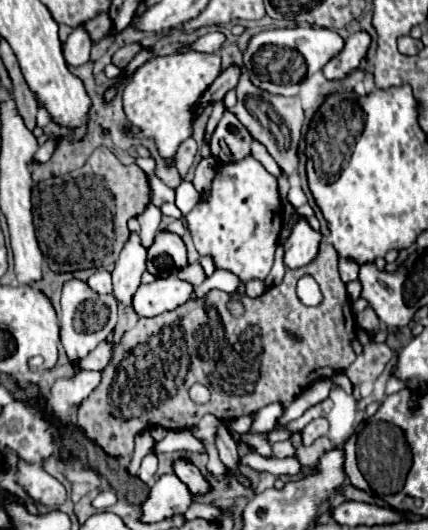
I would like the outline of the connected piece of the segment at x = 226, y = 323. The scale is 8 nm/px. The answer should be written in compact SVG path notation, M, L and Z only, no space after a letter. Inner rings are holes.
M321 224L321 232L323 248L319 250L319 256L303 268L289 270L281 284L267 288L267 292L259 298L249 298L239 292L227 294L221 290L209 290L203 298L197 298L197 294L193 292L185 304L171 312L163 312L155 318L139 318L137 326L125 332L123 340L117 344L111 364L103 370L101 384L91 392L89 398L81 402L77 426L107 454L121 458L121 462L129 462L133 456L135 436L143 430L149 430L153 426L163 426L167 430L193 428L199 418L209 412L215 414L219 420L235 420L239 416L253 414L261 406L267 406L271 402L279 402L283 404L283 408L289 408L289 404L313 380L327 378L331 374L337 374L339 370L345 370L355 360L351 342L355 340L357 324L351 312L345 284L341 282L337 272L337 252L331 244L327 224ZM305 274L315 276L315 282L323 292L323 302L319 306L309 308L297 298L295 286L297 280ZM233 298L243 300L245 304L245 312L239 318L235 318L227 308L227 302ZM289 332L299 334L301 342L289 340ZM195 382L201 382L211 390L211 400L207 402L207 406L197 406L189 398L189 386Z

